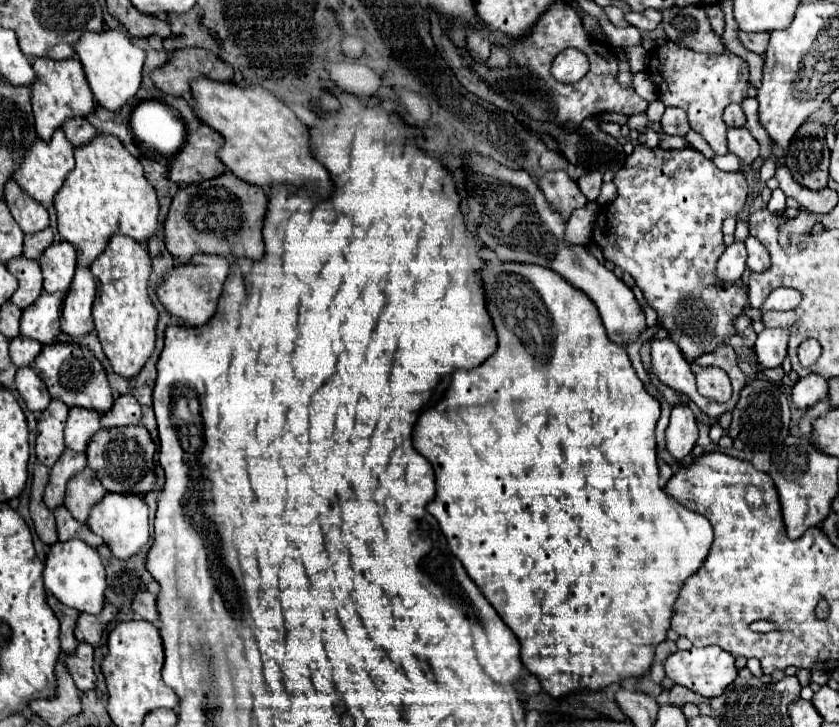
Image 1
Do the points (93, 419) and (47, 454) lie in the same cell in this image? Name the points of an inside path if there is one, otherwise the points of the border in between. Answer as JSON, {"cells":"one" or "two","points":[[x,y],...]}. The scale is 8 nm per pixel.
{"cells":"two","points":[[67,448],[64,441],[64,429],[69,415],[69,408]]}

